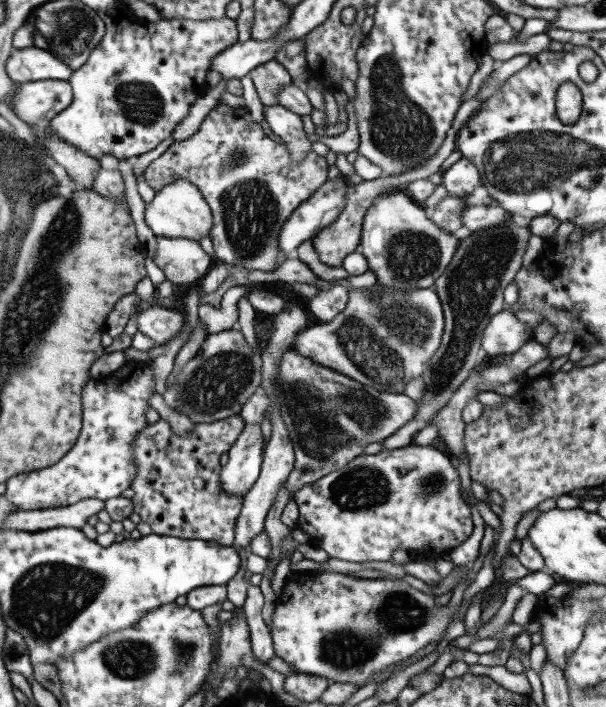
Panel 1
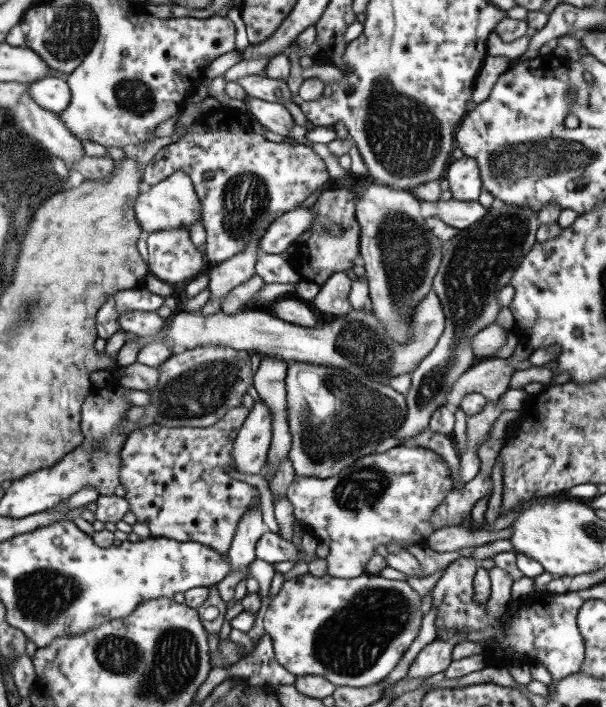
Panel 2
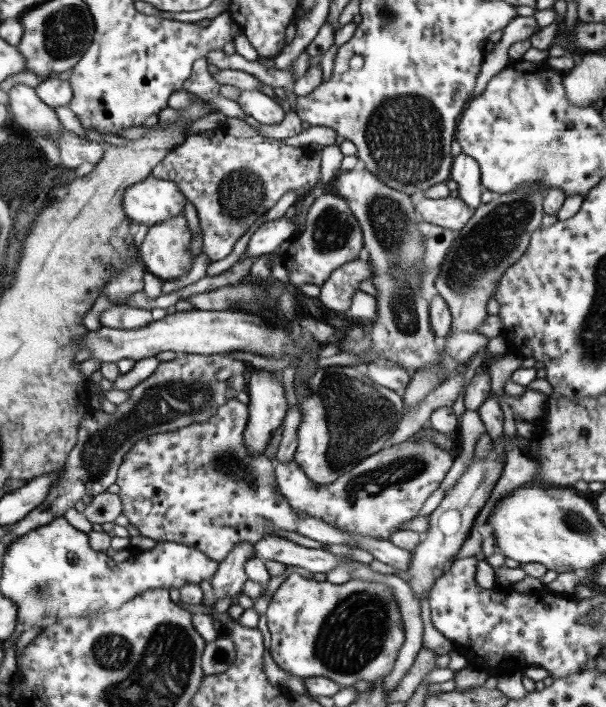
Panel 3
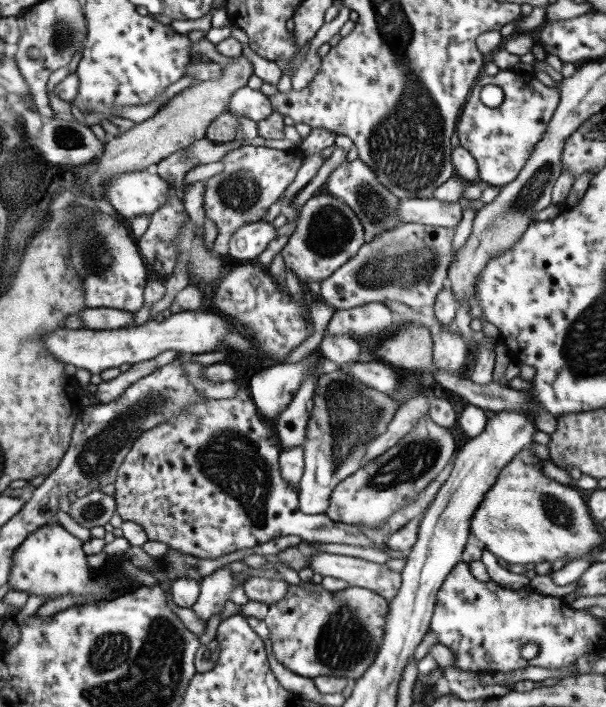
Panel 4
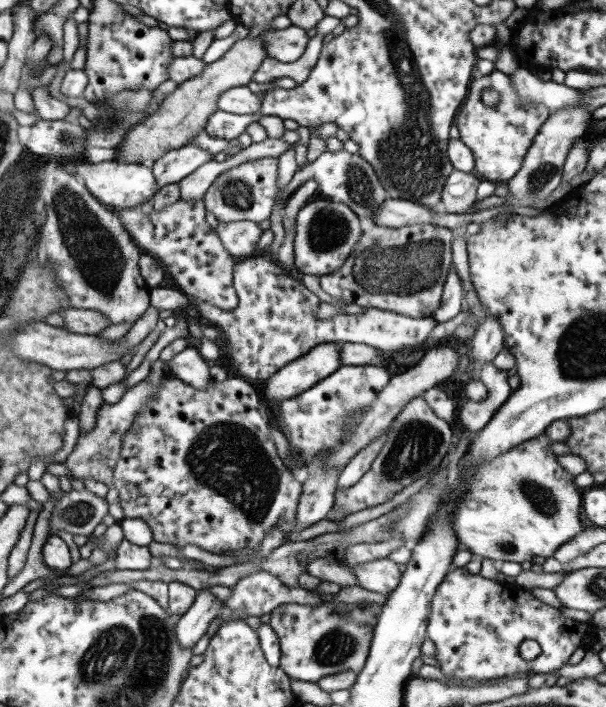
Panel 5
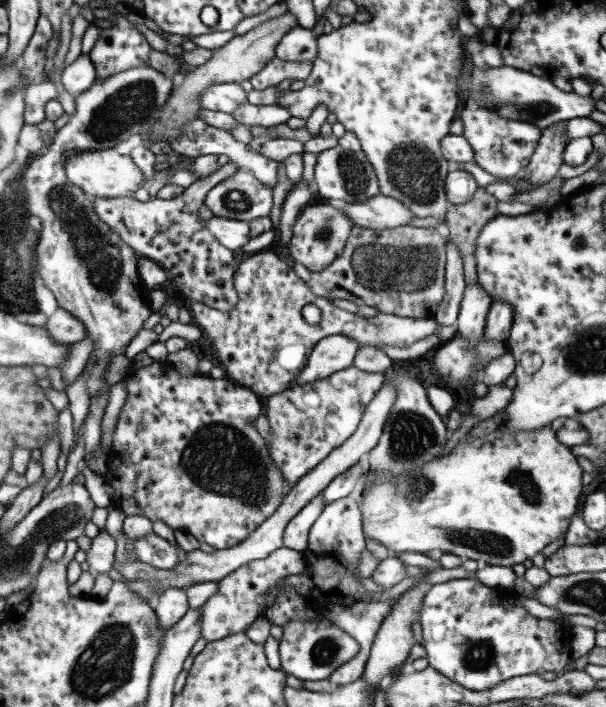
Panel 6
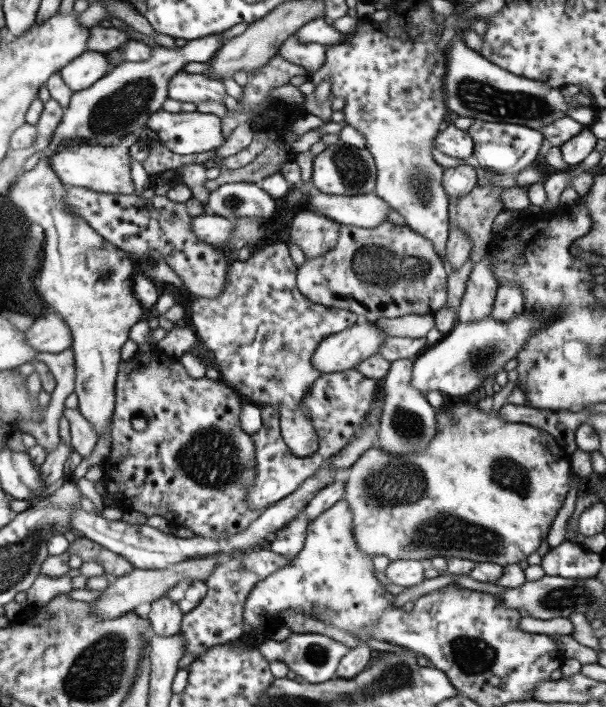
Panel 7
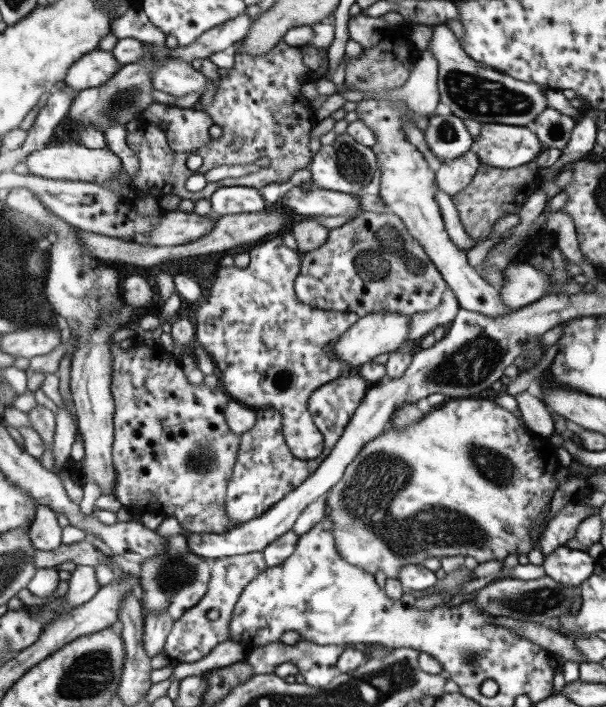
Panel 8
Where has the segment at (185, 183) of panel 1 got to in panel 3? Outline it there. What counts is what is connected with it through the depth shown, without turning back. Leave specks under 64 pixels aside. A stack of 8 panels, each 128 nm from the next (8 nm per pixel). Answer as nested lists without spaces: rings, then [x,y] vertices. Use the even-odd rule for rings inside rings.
[[[150,174],[142,182],[126,189],[122,209],[129,219],[150,228],[162,220],[184,215],[188,200],[183,195],[176,182],[160,180]]]

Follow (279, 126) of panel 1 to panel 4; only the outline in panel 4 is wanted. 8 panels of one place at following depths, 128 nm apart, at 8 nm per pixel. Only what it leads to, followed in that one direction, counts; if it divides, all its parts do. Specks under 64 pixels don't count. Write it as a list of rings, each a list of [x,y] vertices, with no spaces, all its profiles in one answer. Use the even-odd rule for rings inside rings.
[[[248,85],[234,92],[227,107],[232,112],[236,112],[236,114],[240,114],[244,118],[250,118],[256,123],[274,112],[268,96],[264,95],[260,90],[248,87]]]

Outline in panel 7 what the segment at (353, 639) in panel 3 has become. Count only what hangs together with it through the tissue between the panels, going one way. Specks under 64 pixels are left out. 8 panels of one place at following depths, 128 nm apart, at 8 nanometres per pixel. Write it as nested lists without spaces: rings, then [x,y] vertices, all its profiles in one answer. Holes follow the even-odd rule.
[[[292,633],[284,641],[264,640],[258,646],[262,656],[268,662],[278,660],[286,663],[290,671],[304,679],[304,683],[324,683],[328,680],[335,679],[337,668],[342,657],[350,651],[350,647],[341,642],[332,640],[329,636],[318,633]]]

